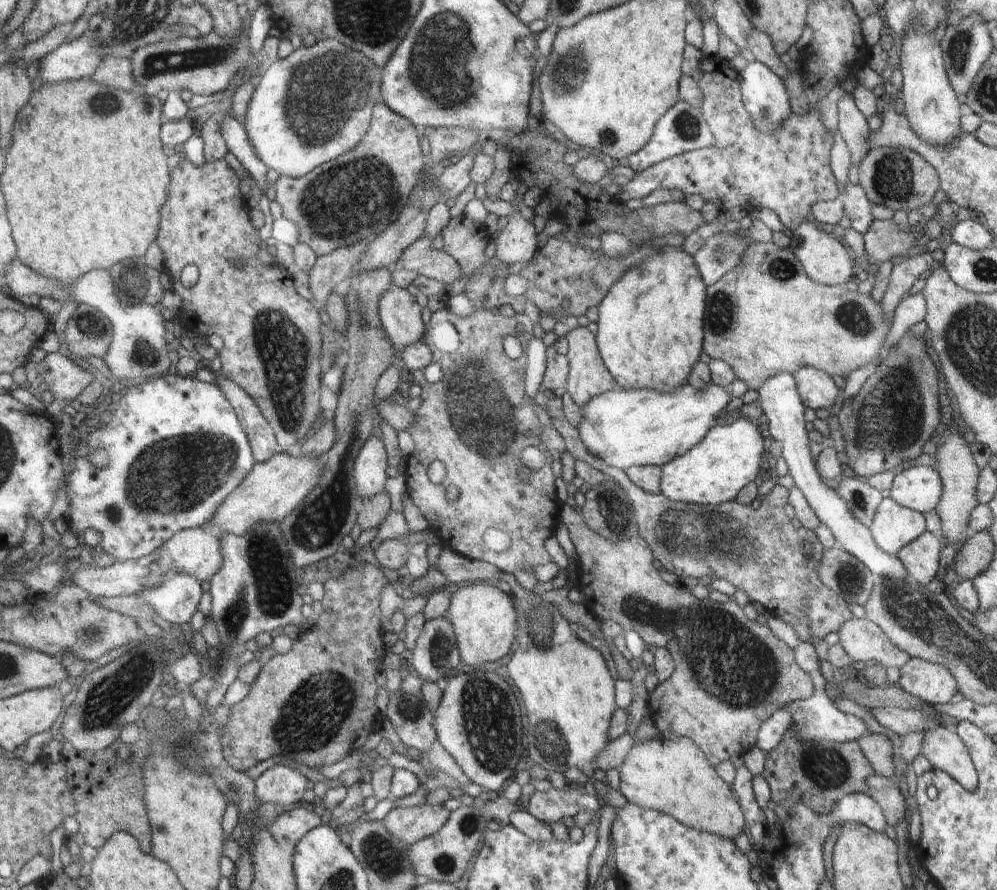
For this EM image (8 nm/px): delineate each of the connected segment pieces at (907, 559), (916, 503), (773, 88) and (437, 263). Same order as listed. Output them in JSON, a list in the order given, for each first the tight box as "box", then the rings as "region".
[{"box":[896,531,942,585],"region":[[[929,531],[899,551],[896,555],[903,563],[910,580],[928,585],[938,570],[938,554],[942,550],[940,540]]]},{"box":[890,464,942,514],"region":[[[912,464],[896,474],[890,488],[890,498],[899,506],[922,514],[936,511],[942,497],[941,476],[938,476],[936,470],[920,464]]]},{"box":[739,58,791,135],"region":[[[749,58],[749,63],[740,70],[739,86],[742,88],[742,98],[746,104],[747,111],[756,127],[761,133],[766,135],[775,135],[785,121],[791,117],[791,109],[789,104],[789,97],[784,87],[783,80],[763,63],[757,62]]]},{"box":[391,237,466,289],"region":[[[420,237],[402,252],[391,273],[393,286],[406,289],[418,276],[452,285],[466,275],[450,254],[432,249],[431,245],[432,240]]]}]

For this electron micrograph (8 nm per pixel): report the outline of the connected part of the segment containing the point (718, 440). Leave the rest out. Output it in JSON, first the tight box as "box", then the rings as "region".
{"box":[660,417,764,505],"region":[[[740,417],[732,423],[723,420],[694,449],[661,467],[660,493],[679,503],[722,505],[733,501],[758,476],[762,456],[764,442],[750,419]]]}

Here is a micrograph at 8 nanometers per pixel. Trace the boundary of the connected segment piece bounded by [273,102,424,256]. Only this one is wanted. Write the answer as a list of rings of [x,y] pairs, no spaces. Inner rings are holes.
[[[377,102],[372,130],[368,130],[368,138],[364,138],[356,150],[348,150],[348,154],[318,166],[304,178],[280,175],[273,186],[275,201],[284,211],[283,218],[294,222],[299,229],[299,243],[308,244],[317,256],[325,256],[377,237],[399,221],[400,214],[420,184],[422,166],[424,160],[414,126],[383,102]]]

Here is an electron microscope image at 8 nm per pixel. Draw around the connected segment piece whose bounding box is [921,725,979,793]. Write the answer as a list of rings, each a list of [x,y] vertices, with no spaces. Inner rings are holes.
[[[940,725],[928,728],[923,738],[921,756],[930,762],[933,769],[939,769],[951,775],[952,779],[960,782],[968,793],[974,793],[979,789],[979,776],[972,763],[970,751],[952,727]]]

